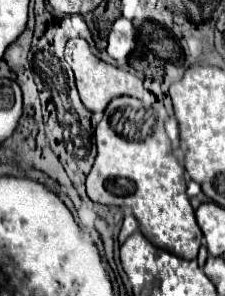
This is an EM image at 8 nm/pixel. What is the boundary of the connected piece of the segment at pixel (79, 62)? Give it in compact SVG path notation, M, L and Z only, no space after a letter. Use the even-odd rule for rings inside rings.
M70 39L66 43L66 51L64 51L64 59L66 63L72 67L74 71L74 77L76 77L76 87L78 87L78 93L80 93L80 99L84 103L84 107L92 113L102 113L106 109L106 105L114 99L114 97L120 97L120 95L130 95L130 97L138 97L142 99L142 81L128 73L128 71L122 71L114 65L108 65L104 61L100 61L88 47L86 39Z

